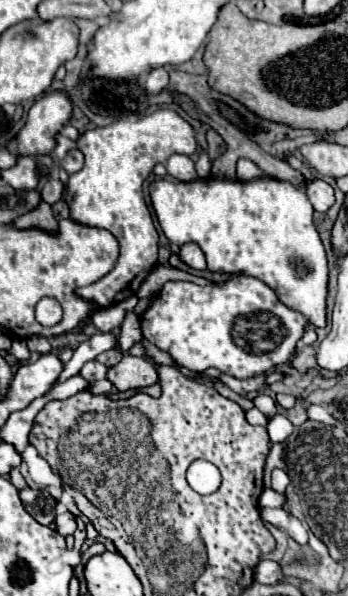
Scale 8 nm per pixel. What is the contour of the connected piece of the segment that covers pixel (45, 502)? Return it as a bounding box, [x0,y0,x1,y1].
[20,488,56,526]

